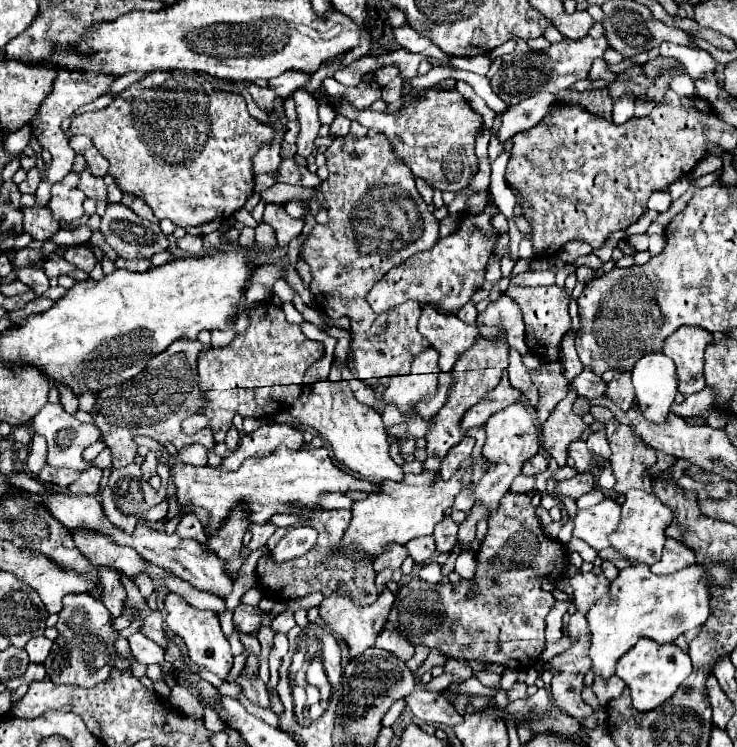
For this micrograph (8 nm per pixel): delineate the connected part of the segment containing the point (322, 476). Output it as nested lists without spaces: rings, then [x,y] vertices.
[[[137,437],[137,445],[145,445],[149,451],[159,453],[159,457],[165,461],[173,483],[177,483],[177,503],[180,506],[203,507],[209,511],[211,521],[209,527],[205,529],[207,535],[213,535],[231,507],[237,501],[245,501],[251,509],[251,521],[253,523],[265,523],[277,513],[301,513],[305,509],[315,509],[319,507],[319,497],[323,493],[347,493],[347,491],[379,491],[377,483],[369,483],[363,479],[357,479],[345,471],[341,471],[329,457],[329,451],[325,447],[315,447],[315,449],[299,449],[291,451],[287,447],[279,447],[273,455],[265,459],[247,459],[237,471],[221,471],[217,467],[195,467],[189,463],[173,463],[169,465],[169,453],[167,449],[149,439],[149,437]]]

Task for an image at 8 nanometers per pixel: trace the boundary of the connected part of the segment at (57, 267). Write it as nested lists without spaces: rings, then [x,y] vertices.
[[[51,255],[47,257],[45,261],[45,273],[47,277],[61,277],[61,275],[69,275],[71,271],[77,271],[77,267],[69,261],[65,261],[63,257],[57,257],[57,255]]]

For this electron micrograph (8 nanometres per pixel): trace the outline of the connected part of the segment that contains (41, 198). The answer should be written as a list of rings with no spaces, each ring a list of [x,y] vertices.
[[[61,71],[61,75],[57,75],[57,79],[53,79],[53,91],[43,99],[43,103],[37,109],[37,115],[33,117],[33,123],[31,123],[33,135],[39,139],[41,147],[49,149],[53,155],[51,165],[45,165],[47,177],[41,181],[41,185],[37,189],[37,203],[35,205],[45,207],[49,203],[49,191],[47,189],[51,189],[53,183],[61,181],[71,171],[71,165],[73,165],[73,149],[71,149],[69,139],[65,137],[63,129],[61,129],[61,123],[67,117],[71,117],[81,105],[91,103],[91,101],[99,99],[101,95],[105,95],[109,91],[109,87],[115,83],[115,79],[117,79],[115,75],[97,75],[97,73],[89,73],[89,71]]]

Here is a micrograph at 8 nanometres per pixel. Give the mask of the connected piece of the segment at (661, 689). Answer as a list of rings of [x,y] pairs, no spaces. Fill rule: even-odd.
[[[639,639],[633,651],[627,651],[615,667],[615,675],[621,677],[631,689],[633,707],[637,711],[651,711],[659,703],[669,699],[677,691],[677,687],[691,675],[691,671],[691,659],[683,649],[679,649],[673,641],[659,645],[653,643],[653,639]]]

